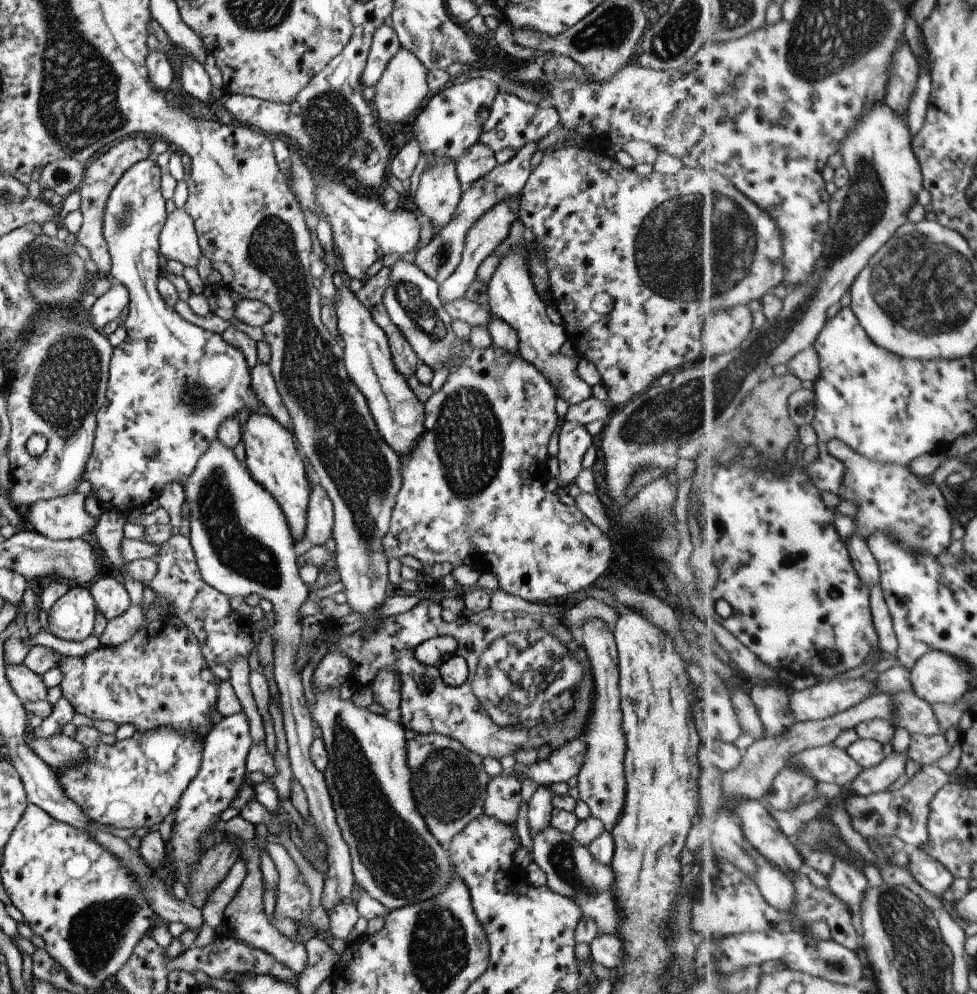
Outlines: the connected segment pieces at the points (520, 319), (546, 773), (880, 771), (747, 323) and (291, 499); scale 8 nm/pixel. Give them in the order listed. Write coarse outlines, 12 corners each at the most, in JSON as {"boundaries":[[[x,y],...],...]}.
{"boundaries":[[[513,246],[486,286],[494,318],[515,330],[518,356],[568,405],[591,397],[575,359]],[[582,740],[514,770],[537,785],[566,782],[584,760]],[[891,752],[881,764],[851,784],[857,795],[870,796],[905,774],[907,753]],[[749,306],[706,317],[703,356],[742,346],[753,332]],[[262,411],[240,436],[246,472],[275,500],[291,539],[312,488],[292,432]]]}

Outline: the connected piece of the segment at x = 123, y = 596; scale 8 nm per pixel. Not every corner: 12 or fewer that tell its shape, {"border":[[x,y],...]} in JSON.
{"border":[[101,576],[88,592],[106,622],[131,604],[124,585]]}

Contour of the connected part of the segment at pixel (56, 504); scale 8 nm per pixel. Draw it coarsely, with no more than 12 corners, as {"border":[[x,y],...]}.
{"border":[[78,493],[27,506],[25,526],[53,541],[81,539],[97,520]]}

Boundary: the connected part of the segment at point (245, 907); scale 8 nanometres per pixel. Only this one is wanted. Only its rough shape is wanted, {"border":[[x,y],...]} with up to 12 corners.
{"border":[[241,843],[245,878],[225,906],[229,936],[273,956],[295,975],[303,943],[279,934],[263,912],[260,851]]}

